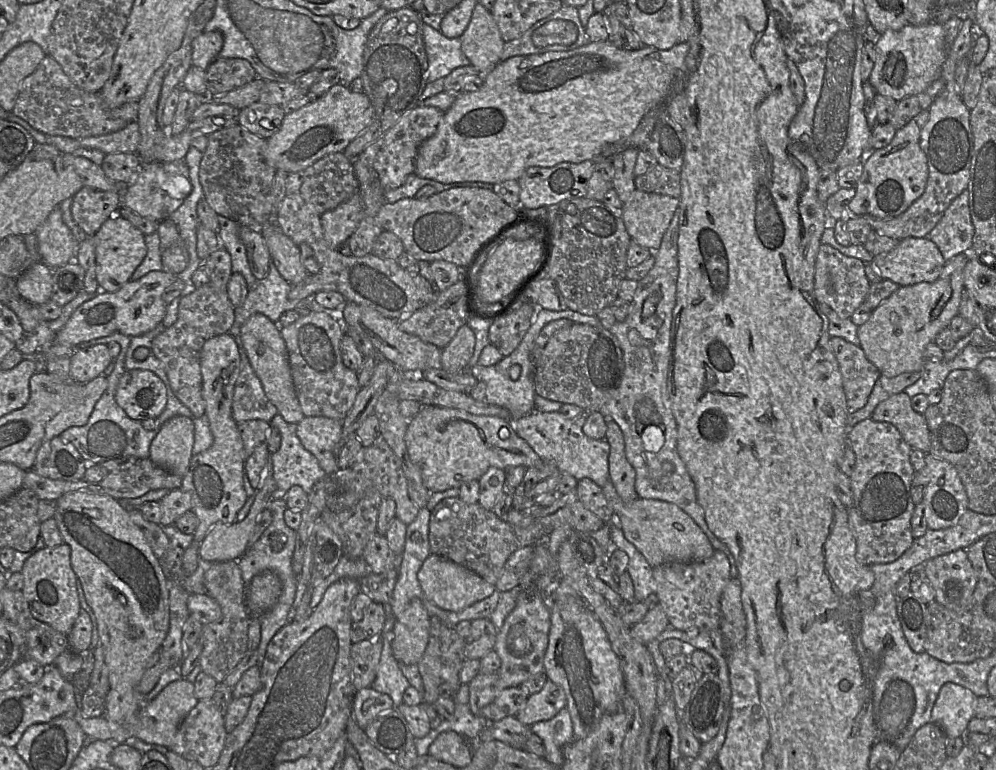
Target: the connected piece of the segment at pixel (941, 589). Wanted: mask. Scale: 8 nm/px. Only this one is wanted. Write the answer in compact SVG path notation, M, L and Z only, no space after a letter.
M964 549L932 558L923 565L924 578L935 592L935 601L947 609L960 611L968 604L978 581L977 575Z

